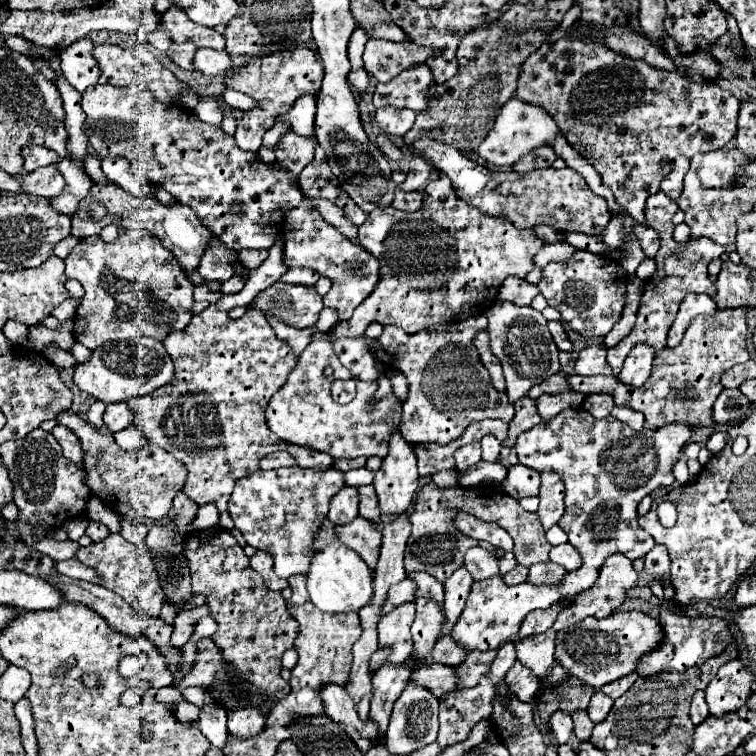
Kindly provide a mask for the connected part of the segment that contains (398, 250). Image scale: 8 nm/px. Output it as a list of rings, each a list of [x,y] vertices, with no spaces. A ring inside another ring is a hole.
[[[443,172],[440,173],[436,180],[430,181],[424,189],[424,199],[422,199],[422,207],[418,211],[400,211],[400,209],[394,209],[394,207],[384,207],[384,209],[374,209],[368,219],[364,221],[364,225],[358,227],[358,245],[362,245],[366,251],[370,251],[372,255],[376,255],[376,259],[380,261],[380,281],[376,283],[374,291],[356,307],[352,319],[348,321],[348,329],[336,329],[334,335],[336,337],[360,337],[364,335],[368,323],[372,321],[378,321],[382,325],[398,325],[402,327],[406,333],[418,333],[422,329],[428,329],[432,325],[438,325],[438,323],[452,323],[452,321],[464,321],[472,315],[482,315],[486,313],[494,303],[496,303],[496,295],[498,295],[498,289],[502,285],[502,281],[508,277],[508,275],[514,275],[514,277],[526,277],[528,271],[534,269],[534,255],[542,249],[542,241],[540,237],[534,233],[534,231],[520,231],[516,229],[510,221],[504,221],[504,219],[496,219],[496,217],[488,217],[484,213],[480,213],[478,209],[472,209],[470,205],[464,205],[464,201],[460,201],[454,191],[452,191],[452,184],[450,179]]]

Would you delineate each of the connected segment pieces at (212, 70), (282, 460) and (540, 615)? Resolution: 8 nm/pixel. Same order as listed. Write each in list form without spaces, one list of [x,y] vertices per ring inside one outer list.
[[[198,49],[196,51],[196,69],[204,75],[226,75],[232,69],[230,55],[226,51]]]
[[[288,451],[270,453],[268,457],[264,457],[264,459],[260,461],[260,467],[262,467],[262,469],[278,469],[278,467],[290,467],[290,465],[296,465],[296,459],[290,457]]]
[[[554,605],[552,609],[536,609],[536,611],[528,613],[522,621],[522,627],[520,627],[520,633],[516,639],[536,635],[536,633],[544,633],[546,629],[550,629],[562,607],[564,605]]]

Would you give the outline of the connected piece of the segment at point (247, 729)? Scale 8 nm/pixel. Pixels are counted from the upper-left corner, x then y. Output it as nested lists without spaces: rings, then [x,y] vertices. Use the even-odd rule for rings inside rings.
[[[234,709],[228,711],[228,731],[238,739],[252,739],[264,731],[266,717],[254,709]]]

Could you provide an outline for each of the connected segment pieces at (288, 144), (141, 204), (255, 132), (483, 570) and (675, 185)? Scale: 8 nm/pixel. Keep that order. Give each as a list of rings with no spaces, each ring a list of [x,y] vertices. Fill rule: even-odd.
[[[290,129],[280,137],[274,151],[276,161],[280,161],[280,165],[300,175],[300,171],[314,159],[314,149],[316,149],[316,137],[302,137]]]
[[[108,183],[104,187],[92,185],[92,193],[80,203],[80,209],[78,209],[76,217],[72,217],[72,235],[76,235],[78,239],[90,237],[90,235],[98,235],[100,229],[104,225],[108,225],[112,221],[112,217],[118,215],[118,213],[122,217],[120,227],[148,229],[156,237],[160,237],[164,247],[168,247],[176,255],[176,259],[178,259],[180,267],[186,271],[186,275],[196,269],[196,265],[200,261],[200,253],[204,253],[204,245],[208,243],[208,237],[212,237],[210,231],[204,225],[200,225],[196,213],[192,213],[192,209],[188,209],[188,205],[174,203],[174,205],[166,207],[166,205],[158,203],[158,199],[154,199],[154,197],[132,197],[128,191],[124,191],[122,187],[118,187],[114,183]],[[92,203],[100,203],[100,205],[106,207],[106,215],[100,221],[92,221],[92,217],[90,217],[88,207]]]
[[[292,45],[280,51],[262,55],[262,57],[252,57],[252,61],[248,61],[248,65],[242,67],[238,75],[232,75],[226,79],[226,85],[230,89],[242,91],[258,103],[256,109],[248,111],[248,117],[242,117],[238,121],[236,135],[234,135],[238,147],[246,151],[258,151],[262,145],[262,137],[264,137],[260,133],[268,131],[274,125],[276,115],[290,111],[298,97],[306,93],[316,95],[320,91],[322,77],[324,77],[324,69],[320,65],[320,59],[310,47],[304,47],[304,45]]]
[[[472,547],[466,553],[464,559],[464,567],[470,571],[470,575],[478,581],[478,579],[488,579],[494,575],[494,569],[498,569],[498,559],[494,557],[494,553],[490,553],[488,549],[482,547]]]
[[[678,157],[672,173],[668,173],[668,177],[664,177],[664,181],[662,181],[662,185],[660,185],[660,189],[662,189],[672,201],[676,201],[676,199],[680,197],[680,193],[682,193],[682,183],[684,183],[684,175],[686,175],[688,167],[690,167],[690,159],[688,159],[688,157]]]

